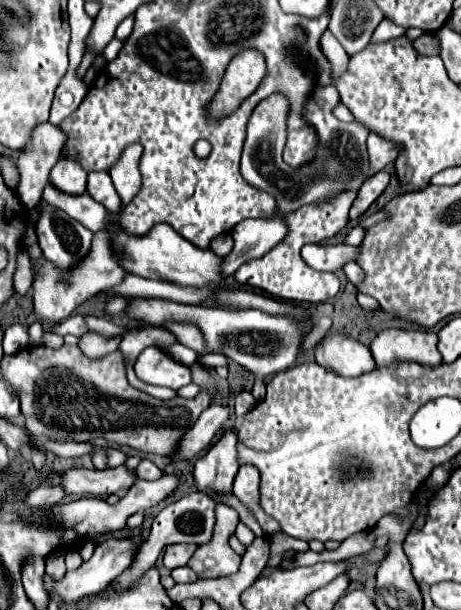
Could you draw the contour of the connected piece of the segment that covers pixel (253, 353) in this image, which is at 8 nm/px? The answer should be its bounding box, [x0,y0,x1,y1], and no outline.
[127,299,305,401]

